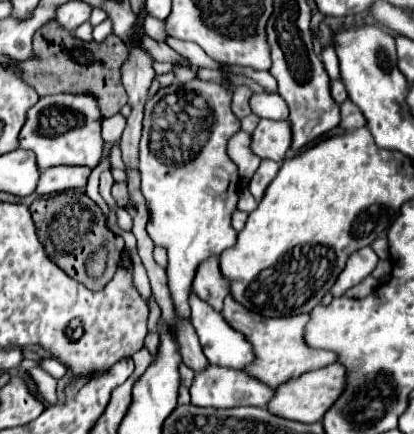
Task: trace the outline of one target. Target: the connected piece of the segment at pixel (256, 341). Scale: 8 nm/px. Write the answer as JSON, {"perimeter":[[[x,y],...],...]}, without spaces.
{"perimeter":[[[228,295],[224,299],[222,317],[226,319],[226,323],[232,329],[244,333],[244,337],[252,345],[254,361],[244,371],[250,377],[266,383],[272,389],[276,389],[276,385],[282,385],[284,381],[288,381],[292,377],[300,377],[300,373],[320,369],[320,367],[330,365],[330,363],[336,361],[334,353],[328,353],[328,351],[322,351],[322,349],[308,349],[308,345],[304,345],[304,327],[308,323],[308,315],[262,317],[262,315],[256,315],[256,313],[244,309],[240,303],[232,301],[232,297]]]}

